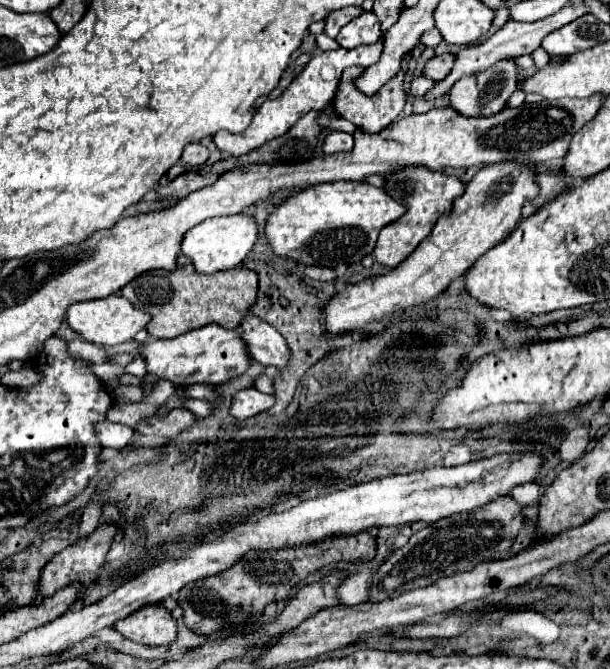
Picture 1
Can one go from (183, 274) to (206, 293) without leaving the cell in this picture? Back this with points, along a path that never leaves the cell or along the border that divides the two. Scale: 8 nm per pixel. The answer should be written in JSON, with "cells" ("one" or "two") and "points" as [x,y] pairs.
{"cells":"one","points":[[195,281]]}

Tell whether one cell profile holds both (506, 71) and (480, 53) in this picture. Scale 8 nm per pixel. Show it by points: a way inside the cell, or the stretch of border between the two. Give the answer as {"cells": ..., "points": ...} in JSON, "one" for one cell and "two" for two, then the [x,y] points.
{"cells":"two","points":[[448,96],[454,83],[457,83],[462,77],[480,74],[482,71],[486,71],[486,69],[492,68],[496,63],[506,59],[514,60]]}

